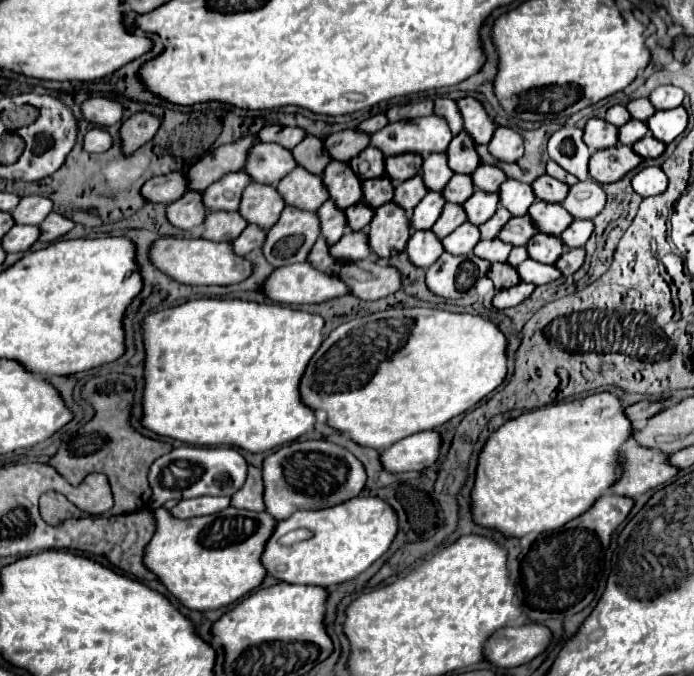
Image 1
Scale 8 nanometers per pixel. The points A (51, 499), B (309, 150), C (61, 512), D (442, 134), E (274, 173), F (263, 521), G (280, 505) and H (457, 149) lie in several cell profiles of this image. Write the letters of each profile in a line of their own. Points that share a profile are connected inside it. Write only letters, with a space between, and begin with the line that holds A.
A C
B
D
E
F
G
H

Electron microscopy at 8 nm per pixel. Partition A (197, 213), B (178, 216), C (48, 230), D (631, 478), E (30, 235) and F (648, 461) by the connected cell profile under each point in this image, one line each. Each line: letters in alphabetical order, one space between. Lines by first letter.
A B
C
D F
E

